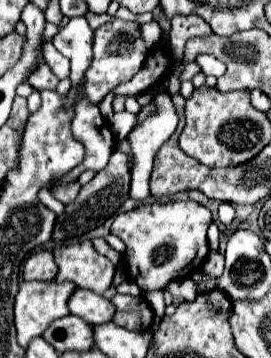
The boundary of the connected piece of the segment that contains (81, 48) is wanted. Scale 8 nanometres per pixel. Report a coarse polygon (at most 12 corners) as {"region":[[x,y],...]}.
{"region":[[85,16],[71,18],[51,40],[71,60],[79,90],[91,64],[93,30]]}

